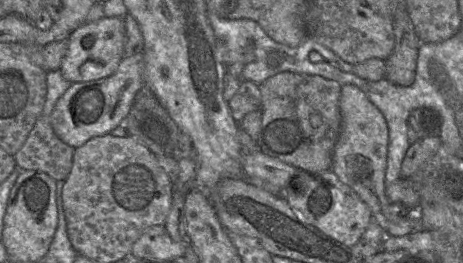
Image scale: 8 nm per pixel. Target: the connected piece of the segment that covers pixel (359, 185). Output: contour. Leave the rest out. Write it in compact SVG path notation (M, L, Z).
M351 84L342 86L339 107L341 130L333 150L330 170L370 208L374 219L387 236L401 237L415 230L423 230L417 212L398 221L390 221L386 218L386 209L390 204L385 192L389 130L381 111L360 88Z

